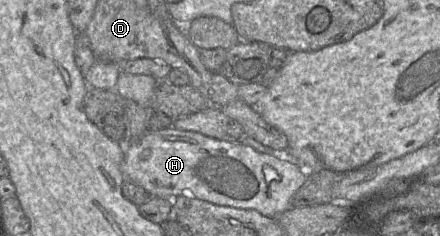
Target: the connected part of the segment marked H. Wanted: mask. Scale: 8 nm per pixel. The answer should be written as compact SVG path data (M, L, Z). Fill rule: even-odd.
M173 126L147 130L138 140L126 144L120 169L124 181L143 187L152 197L175 198L186 195L220 206L254 209L270 218L277 218L291 207L293 196L305 183L308 175L303 167L291 159L280 159L240 142L218 140Z

